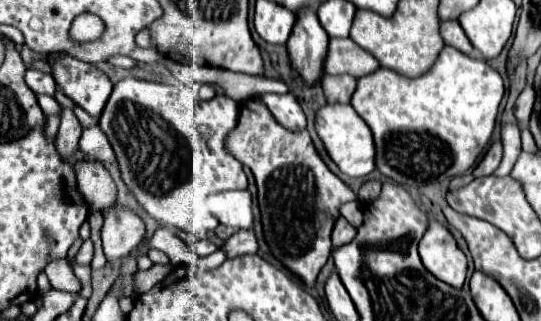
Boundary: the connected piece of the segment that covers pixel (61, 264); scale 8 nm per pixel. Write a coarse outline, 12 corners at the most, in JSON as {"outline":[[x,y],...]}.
{"outline":[[51,259],[45,267],[49,283],[59,291],[81,291],[67,259]]}

